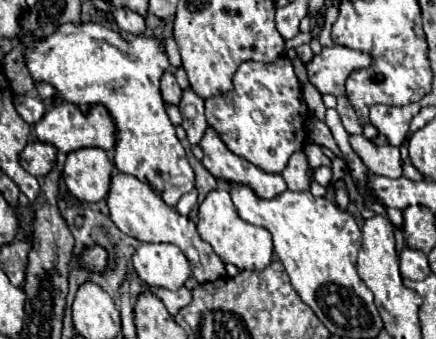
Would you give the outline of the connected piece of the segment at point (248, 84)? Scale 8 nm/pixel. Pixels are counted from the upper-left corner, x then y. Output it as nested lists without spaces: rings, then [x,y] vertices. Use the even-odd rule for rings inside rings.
[[[286,55],[274,63],[246,61],[232,77],[234,89],[206,99],[206,119],[232,153],[254,163],[266,173],[282,173],[290,155],[308,141],[308,107],[294,67]]]

